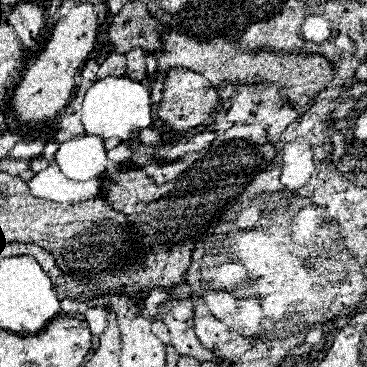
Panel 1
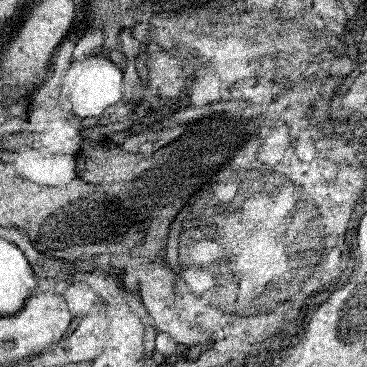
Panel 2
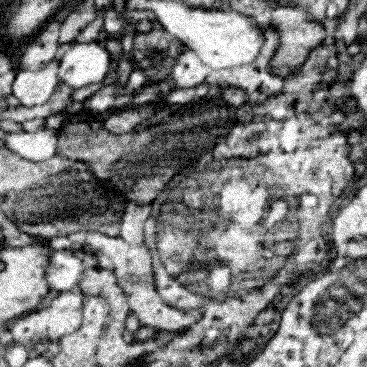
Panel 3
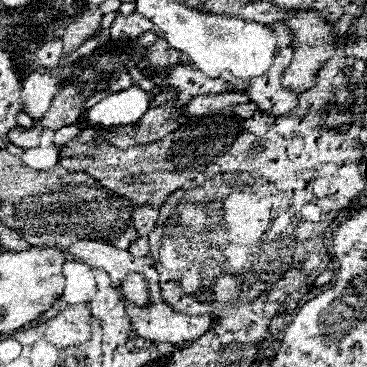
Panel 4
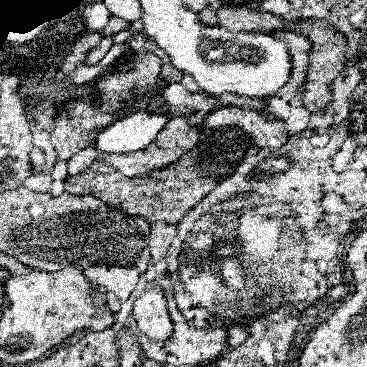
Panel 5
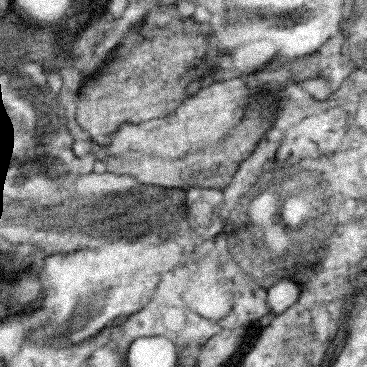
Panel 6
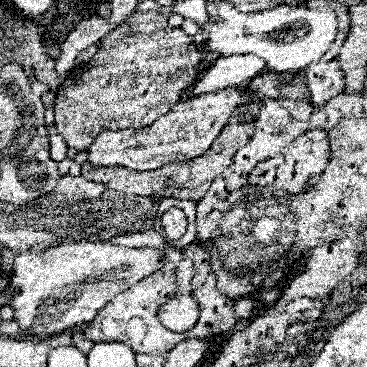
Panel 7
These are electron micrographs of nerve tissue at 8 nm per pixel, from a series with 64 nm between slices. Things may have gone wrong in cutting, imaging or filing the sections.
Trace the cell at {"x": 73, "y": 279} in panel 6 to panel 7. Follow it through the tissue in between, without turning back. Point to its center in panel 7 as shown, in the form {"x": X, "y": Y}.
{"x": 66, "y": 286}

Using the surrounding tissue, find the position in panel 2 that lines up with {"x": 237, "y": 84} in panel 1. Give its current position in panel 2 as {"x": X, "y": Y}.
{"x": 212, "y": 62}

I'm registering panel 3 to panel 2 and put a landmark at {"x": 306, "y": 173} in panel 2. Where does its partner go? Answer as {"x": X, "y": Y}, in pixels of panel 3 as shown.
{"x": 287, "y": 163}

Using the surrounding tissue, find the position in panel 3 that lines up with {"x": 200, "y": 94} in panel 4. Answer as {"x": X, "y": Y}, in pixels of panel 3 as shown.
{"x": 197, "y": 83}

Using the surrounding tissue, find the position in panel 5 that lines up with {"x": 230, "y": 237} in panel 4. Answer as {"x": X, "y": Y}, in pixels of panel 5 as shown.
{"x": 243, "y": 256}

